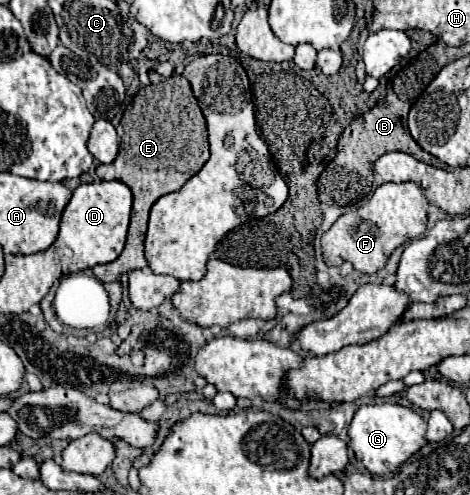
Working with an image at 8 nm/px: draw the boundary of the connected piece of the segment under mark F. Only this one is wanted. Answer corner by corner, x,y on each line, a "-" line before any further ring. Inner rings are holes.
384,183
384,185
380,185
366,205
362,205
360,209
356,209
352,213
342,215
324,233
322,251
324,251
326,265
342,265
342,261
350,261
354,265
354,269
358,269
362,273
368,273
368,275
378,273
380,269
384,269
384,265
388,263
388,259
396,247
400,247
406,239
418,237
426,231
426,209
428,209
428,201
416,183

